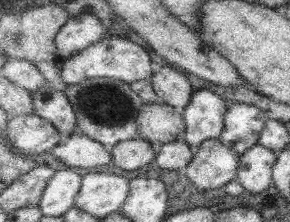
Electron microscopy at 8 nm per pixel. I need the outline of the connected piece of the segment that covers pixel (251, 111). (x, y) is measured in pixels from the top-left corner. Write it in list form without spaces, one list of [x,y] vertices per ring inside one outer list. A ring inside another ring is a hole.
[[[236,102],[228,108],[220,140],[243,154],[260,143],[260,135],[267,124],[267,117],[268,113],[255,105]]]

